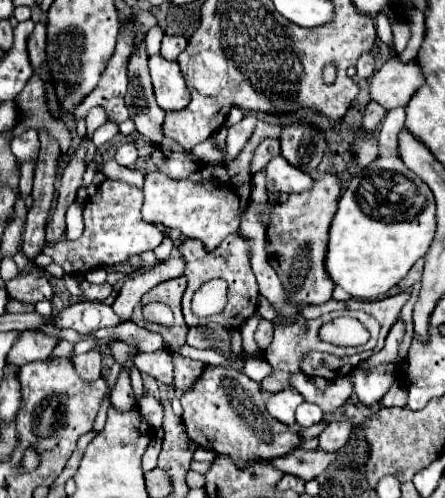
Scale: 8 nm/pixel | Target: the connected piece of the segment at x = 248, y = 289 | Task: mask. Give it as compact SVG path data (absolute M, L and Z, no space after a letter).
M238 234L228 236L214 252L206 252L202 248L202 244L198 244L198 240L184 240L184 244L180 244L180 252L186 260L186 272L184 276L188 278L188 288L184 292L182 298L182 313L188 327L197 326L200 320L192 314L191 301L194 292L212 278L222 278L228 282L228 304L222 310L222 314L212 316L212 322L218 324L226 324L226 328L240 328L254 312L256 312L256 298L258 298L258 284L254 278L254 272L250 268L250 254L248 254L248 242L244 238L240 238Z

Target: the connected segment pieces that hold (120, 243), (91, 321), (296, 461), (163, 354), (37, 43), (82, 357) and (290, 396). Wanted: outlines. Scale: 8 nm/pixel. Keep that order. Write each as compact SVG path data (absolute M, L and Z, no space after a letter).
M104 180L104 184L98 186L94 200L86 200L86 204L84 204L86 228L84 228L82 238L48 244L44 248L44 252L50 254L54 258L54 262L66 270L66 274L74 276L74 274L88 272L94 268L120 264L134 254L154 250L156 246L162 244L164 234L156 226L142 220L142 216L140 216L142 198L144 198L142 188L130 186L126 182Z
M82 300L72 306L66 306L58 316L50 318L52 326L56 326L60 330L72 328L80 334L90 334L98 328L110 328L110 326L118 326L122 322L126 322L126 320L120 318L108 304L90 302L90 300Z
M298 446L294 452L290 452L290 456L282 456L282 460L272 460L272 464L286 474L294 474L304 480L314 480L328 468L330 462L336 460L336 456L338 456L338 452L334 452L334 454L318 452L318 450L304 452Z
M166 350L152 352L152 354L142 352L142 356L136 356L134 364L136 364L136 368L140 372L146 372L146 374L154 376L156 380L172 386L172 382L174 382L174 366L172 366L170 352L166 352Z
M36 24L30 40L28 40L28 54L30 54L30 62L34 66L34 70L38 70L44 60L46 60L46 26L44 24Z
M90 350L86 354L78 354L72 358L74 360L74 366L78 368L78 374L84 378L84 380L96 380L100 378L102 374L102 354L100 350Z
M284 388L276 394L272 394L266 402L266 410L276 418L280 420L282 424L286 426L294 426L294 410L298 404L302 404L304 398L302 394L296 390L296 388Z

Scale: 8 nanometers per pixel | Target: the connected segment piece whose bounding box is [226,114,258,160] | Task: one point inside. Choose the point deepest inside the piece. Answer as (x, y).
(239, 134)

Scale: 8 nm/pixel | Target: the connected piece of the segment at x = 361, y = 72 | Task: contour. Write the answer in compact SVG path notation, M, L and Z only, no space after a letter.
M364 52L356 64L356 70L358 70L358 78L366 80L374 74L374 58L372 58L372 52Z

